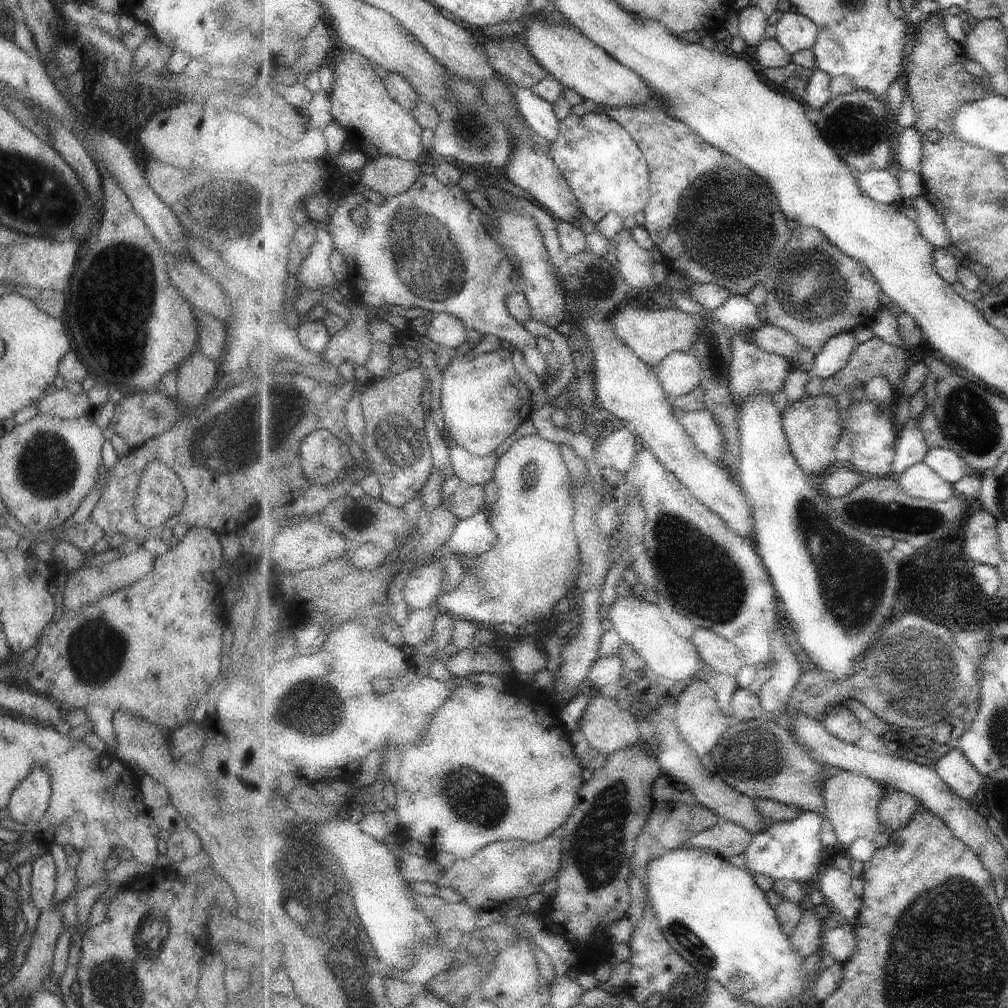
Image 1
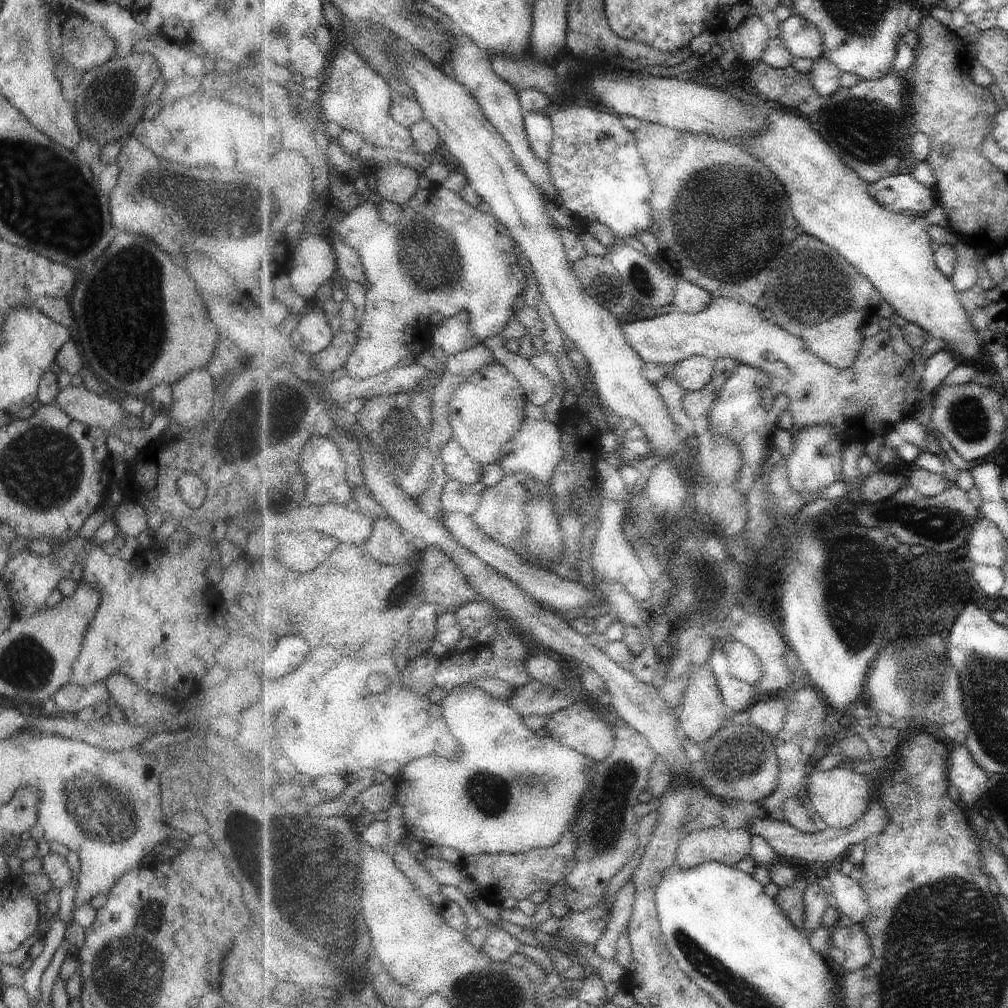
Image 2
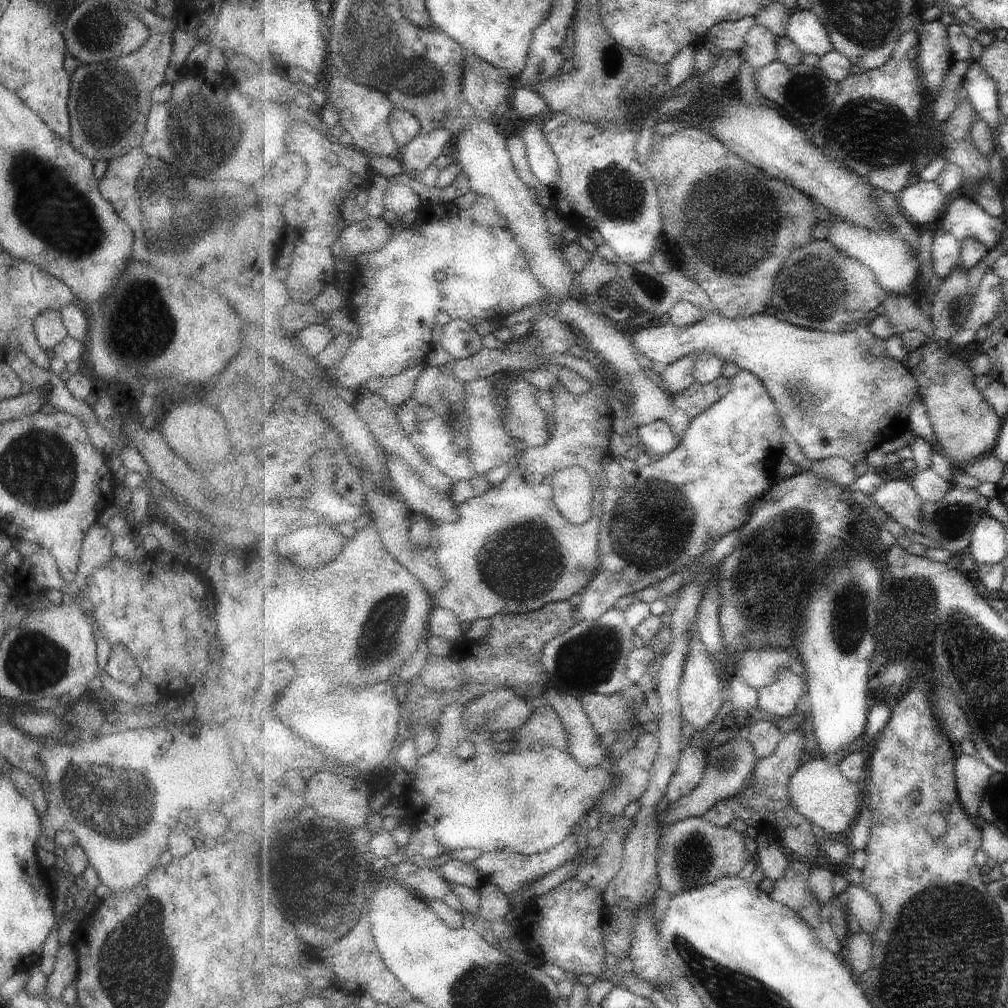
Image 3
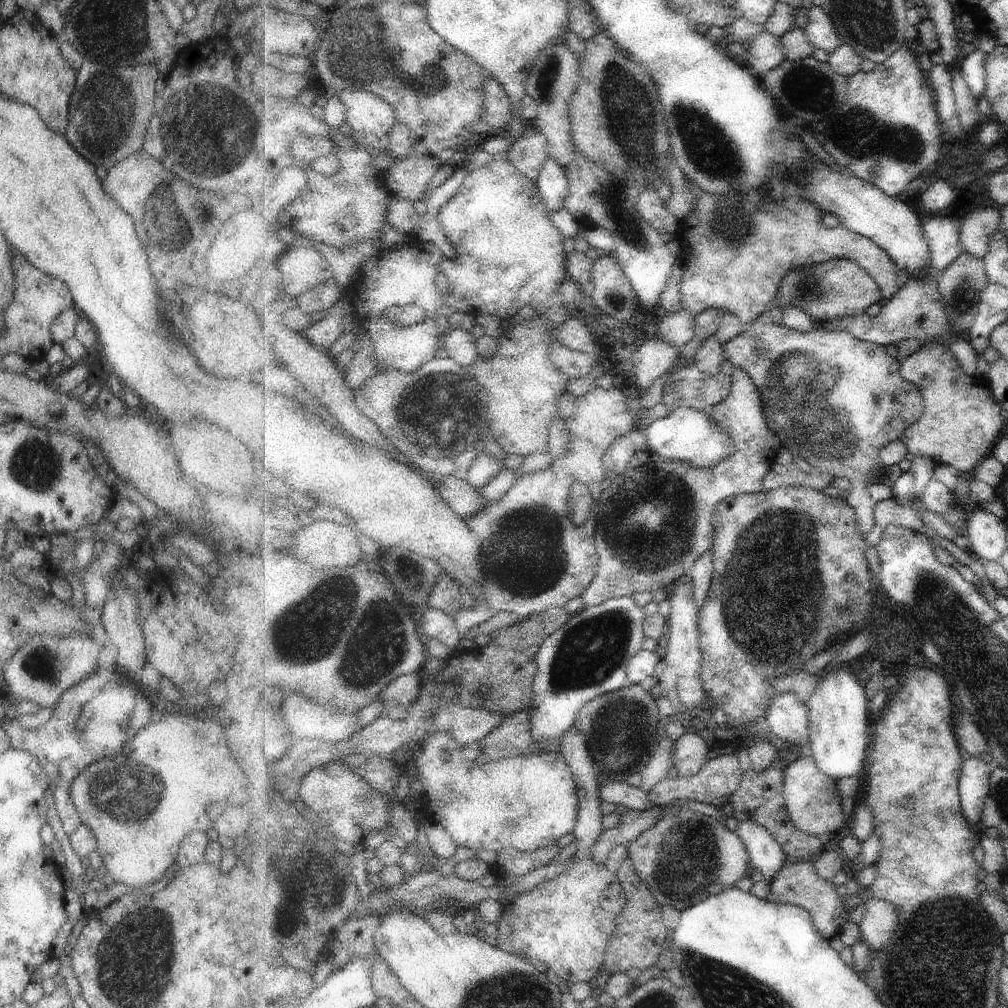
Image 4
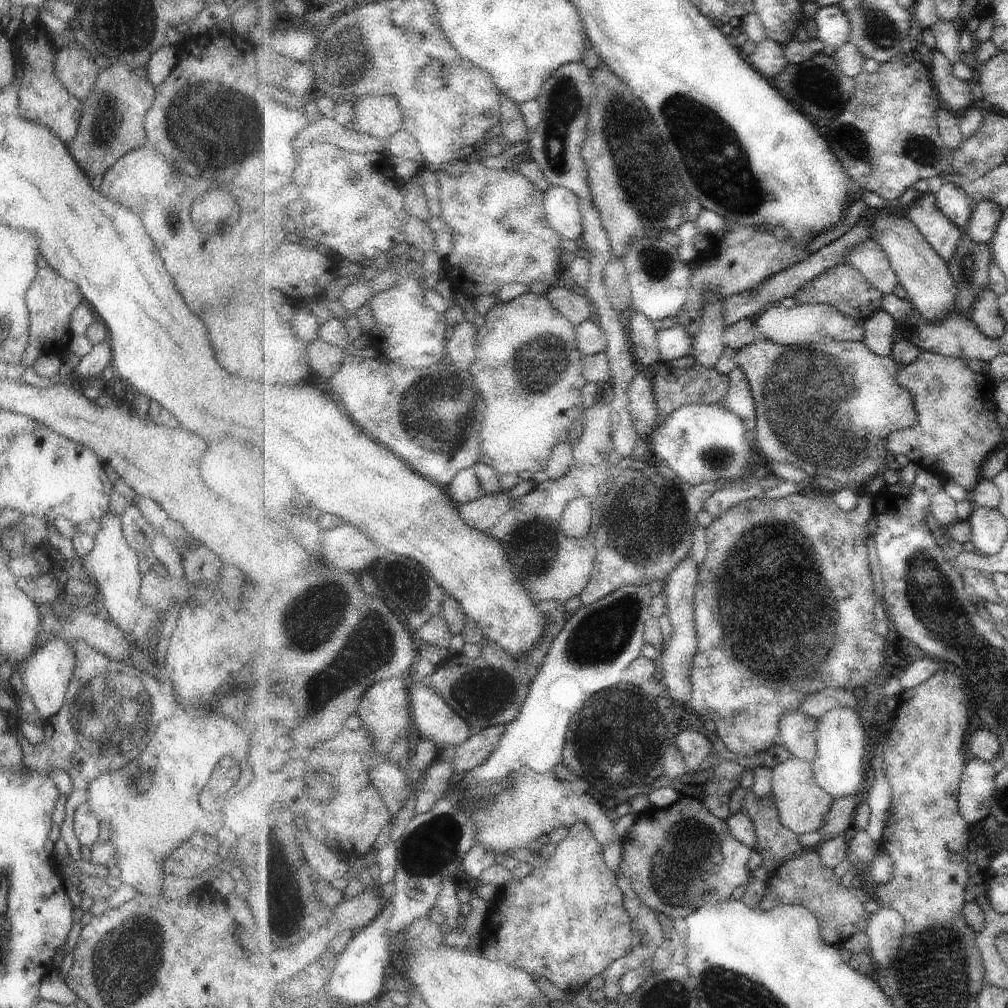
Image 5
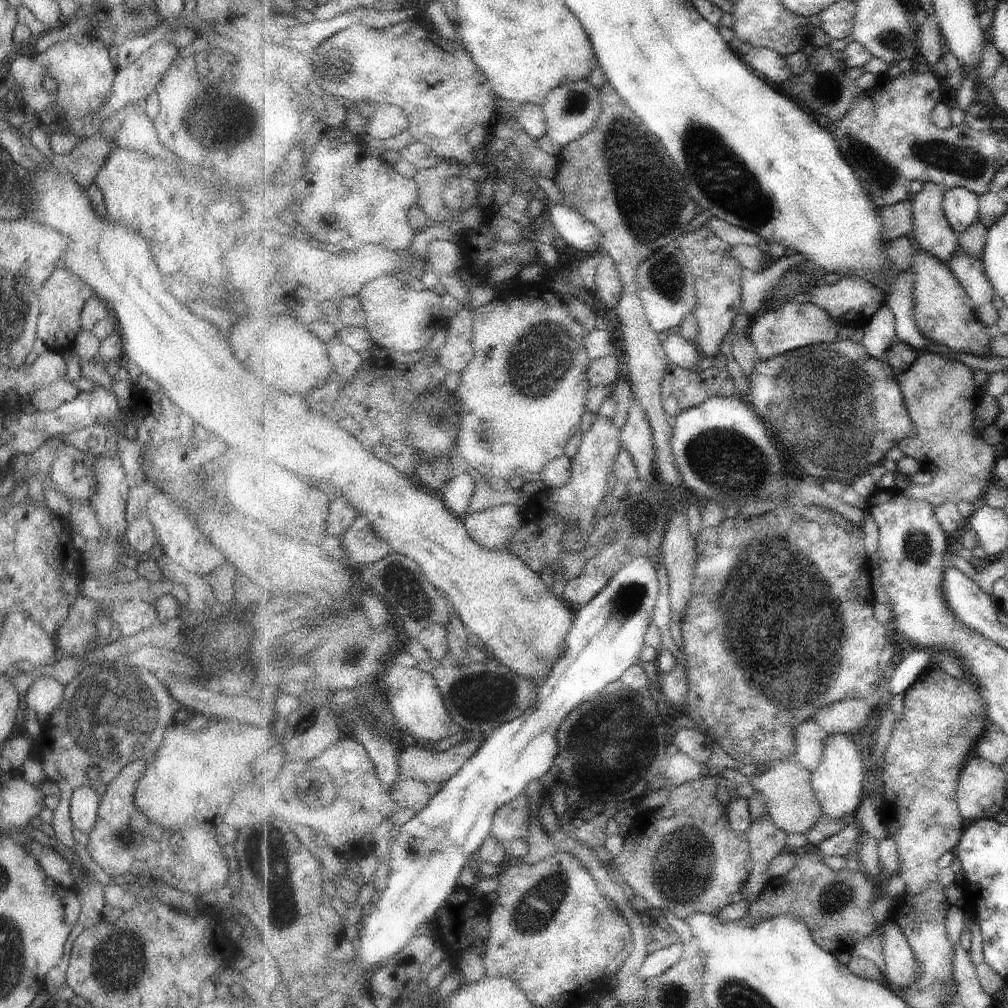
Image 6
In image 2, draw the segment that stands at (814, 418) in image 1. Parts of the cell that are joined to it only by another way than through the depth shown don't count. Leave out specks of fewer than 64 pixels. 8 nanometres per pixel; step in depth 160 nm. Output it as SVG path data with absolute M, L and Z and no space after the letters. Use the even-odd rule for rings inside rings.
M819 424L807 426L797 432L790 432L793 440L793 453L787 457L787 472L789 484L795 492L803 494L809 502L819 499L819 492L835 482L843 481L843 458L845 444L839 440L839 432L833 426Z

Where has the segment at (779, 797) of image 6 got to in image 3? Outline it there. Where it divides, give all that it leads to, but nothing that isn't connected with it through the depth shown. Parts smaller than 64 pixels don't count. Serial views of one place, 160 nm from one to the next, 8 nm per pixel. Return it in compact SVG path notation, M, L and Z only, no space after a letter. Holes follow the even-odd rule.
M827 758L811 759L802 764L790 778L792 806L810 823L815 822L826 835L835 836L849 830L859 813L859 792L862 784L850 781L838 764L829 763Z

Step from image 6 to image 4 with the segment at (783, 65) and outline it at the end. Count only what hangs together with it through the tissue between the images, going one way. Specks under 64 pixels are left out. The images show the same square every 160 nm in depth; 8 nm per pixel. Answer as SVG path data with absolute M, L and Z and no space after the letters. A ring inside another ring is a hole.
M767 30L753 38L745 56L745 64L755 72L769 72L785 61L781 38L773 36Z

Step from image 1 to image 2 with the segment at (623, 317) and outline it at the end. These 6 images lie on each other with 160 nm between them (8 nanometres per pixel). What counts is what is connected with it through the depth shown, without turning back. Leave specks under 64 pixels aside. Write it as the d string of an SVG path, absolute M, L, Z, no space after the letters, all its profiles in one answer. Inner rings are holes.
M721 298L721 300L715 299L707 309L699 314L676 310L657 318L629 322L629 324L623 325L623 328L629 345L647 363L671 367L689 356L702 355L713 361L717 358L727 357L765 370L773 378L773 384L775 386L781 384L782 394L791 400L789 408L787 408L792 415L792 427L789 432L797 432L807 426L827 424L827 426L833 426L840 431L856 425L860 431L867 434L873 430L873 424L884 424L888 430L891 425L903 420L906 414L903 412L903 404L905 404L907 388L913 380L914 365L909 364L903 356L897 354L892 345L892 337L887 331L864 338L857 362L851 368L841 369L833 364L827 364L821 360L821 357L809 352L805 341L801 340L799 336L793 336L785 328L779 328L771 319L765 318L764 320L761 311L761 305Z

